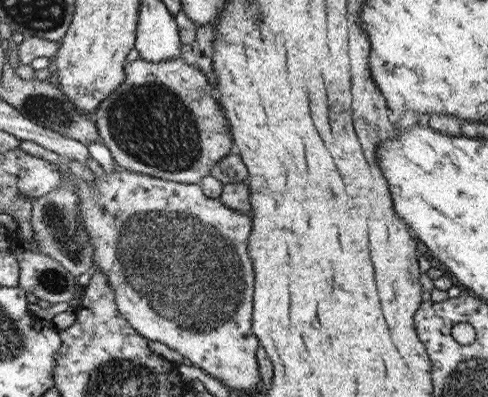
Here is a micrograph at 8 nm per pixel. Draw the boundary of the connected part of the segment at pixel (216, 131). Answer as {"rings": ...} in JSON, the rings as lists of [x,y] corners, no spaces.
{"rings":[[[180,56],[161,62],[140,58],[126,63],[124,71],[123,84],[97,106],[93,116],[98,134],[109,148],[114,162],[130,172],[180,183],[199,183],[210,175],[210,171],[230,154],[233,140],[215,86],[209,83],[205,73],[197,64],[188,64]]]}

